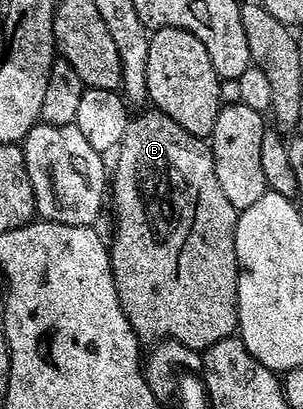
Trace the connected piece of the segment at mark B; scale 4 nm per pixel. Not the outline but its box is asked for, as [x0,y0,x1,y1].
[108,107,240,351]

